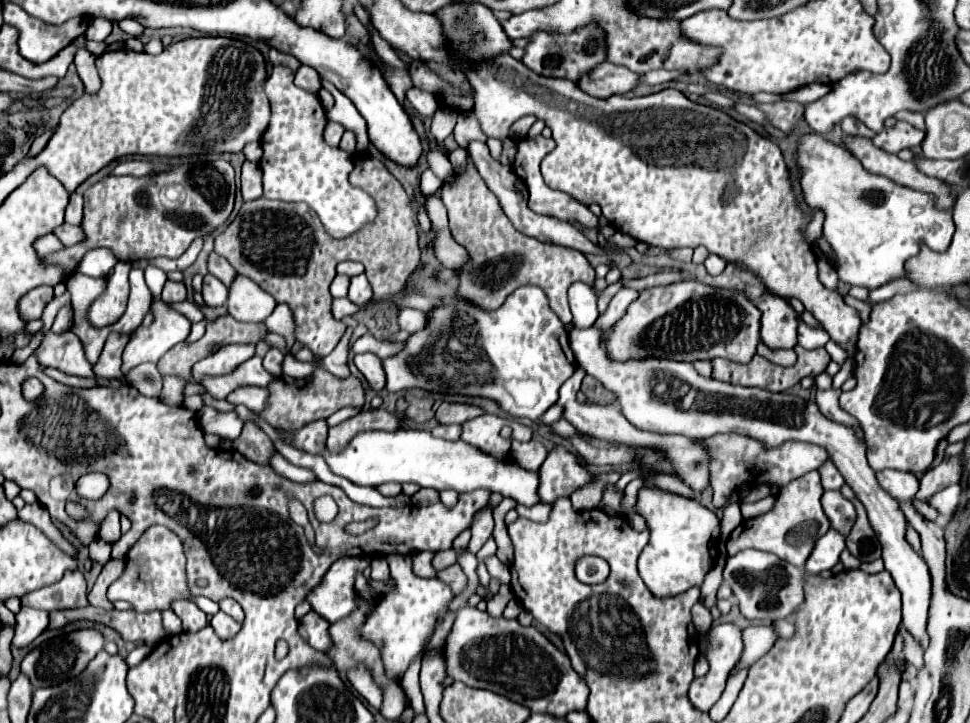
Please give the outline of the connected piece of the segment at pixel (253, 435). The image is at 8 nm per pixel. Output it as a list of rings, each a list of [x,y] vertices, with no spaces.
[[[245,423],[241,435],[233,441],[233,449],[239,451],[245,459],[259,465],[271,465],[271,457],[277,453],[273,441],[257,425]]]

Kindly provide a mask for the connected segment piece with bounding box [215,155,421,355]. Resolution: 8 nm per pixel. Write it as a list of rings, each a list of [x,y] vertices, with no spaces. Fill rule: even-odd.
[[[355,155],[355,173],[351,183],[367,189],[379,205],[375,225],[367,225],[361,233],[353,233],[343,241],[327,237],[317,213],[303,203],[283,203],[271,199],[255,199],[243,203],[233,223],[215,237],[215,253],[225,257],[239,275],[253,279],[263,291],[275,297],[277,303],[287,303],[297,319],[297,341],[315,355],[329,355],[345,335],[347,327],[331,317],[329,285],[335,277],[335,267],[341,261],[359,261],[365,265],[365,275],[371,281],[375,299],[399,293],[411,273],[421,263],[421,247],[417,233],[417,213],[413,199],[401,183],[371,155]]]

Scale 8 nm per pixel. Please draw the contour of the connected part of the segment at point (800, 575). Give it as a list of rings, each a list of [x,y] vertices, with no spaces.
[[[745,549],[727,559],[723,581],[733,589],[739,609],[749,621],[773,623],[791,615],[805,601],[805,575],[803,567],[795,567],[773,553]]]

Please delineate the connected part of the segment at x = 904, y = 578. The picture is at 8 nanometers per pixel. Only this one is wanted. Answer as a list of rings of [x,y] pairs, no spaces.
[[[603,351],[585,357],[585,373],[599,379],[607,389],[617,395],[623,415],[643,431],[655,433],[679,433],[687,437],[707,439],[717,433],[737,433],[763,443],[767,449],[775,449],[785,441],[805,441],[815,443],[831,453],[831,461],[843,475],[845,483],[857,493],[859,501],[865,505],[871,527],[883,547],[883,563],[891,573],[895,585],[903,597],[903,627],[917,639],[925,651],[929,645],[927,621],[931,605],[931,573],[925,559],[913,551],[905,541],[905,517],[901,509],[879,489],[875,481],[875,471],[869,467],[863,443],[855,441],[855,435],[845,425],[835,425],[827,421],[815,403],[803,401],[789,393],[771,393],[757,387],[741,387],[731,383],[721,383],[715,379],[701,377],[691,363],[647,359],[647,361],[607,361]]]

